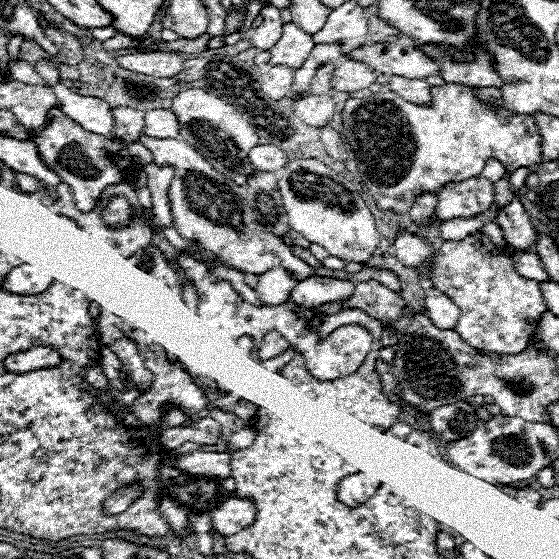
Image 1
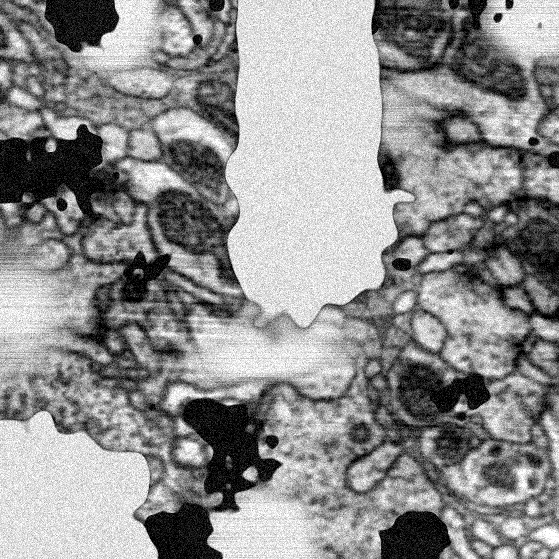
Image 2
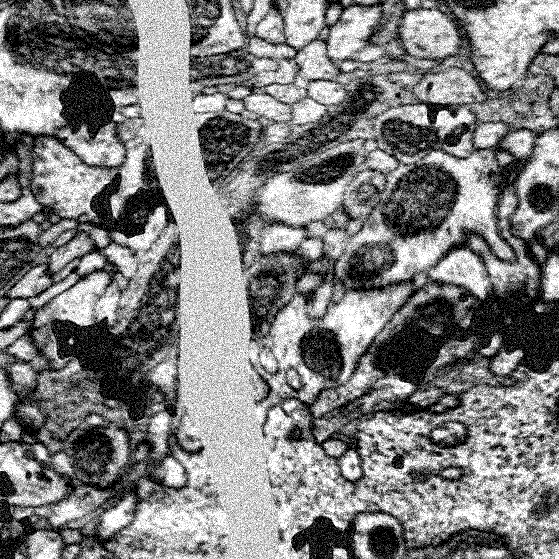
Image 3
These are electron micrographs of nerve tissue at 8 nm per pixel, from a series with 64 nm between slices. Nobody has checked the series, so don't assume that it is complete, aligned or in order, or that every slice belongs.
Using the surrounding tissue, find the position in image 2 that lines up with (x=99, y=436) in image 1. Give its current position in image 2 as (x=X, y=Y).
(x=111, y=414)

